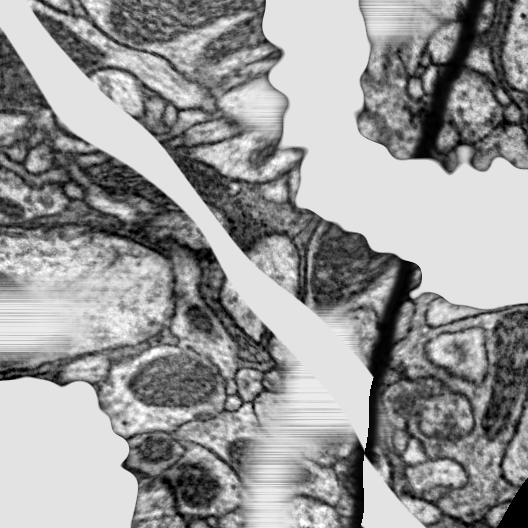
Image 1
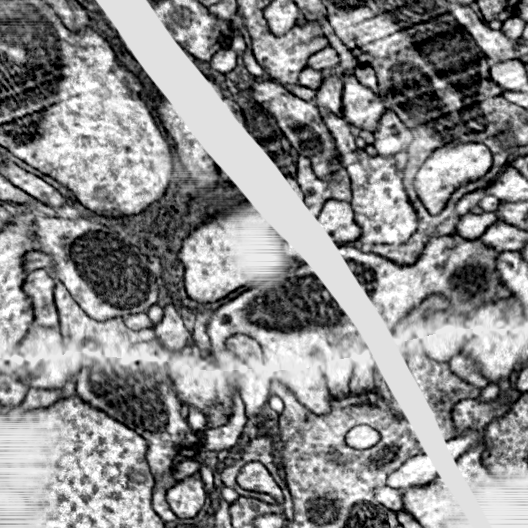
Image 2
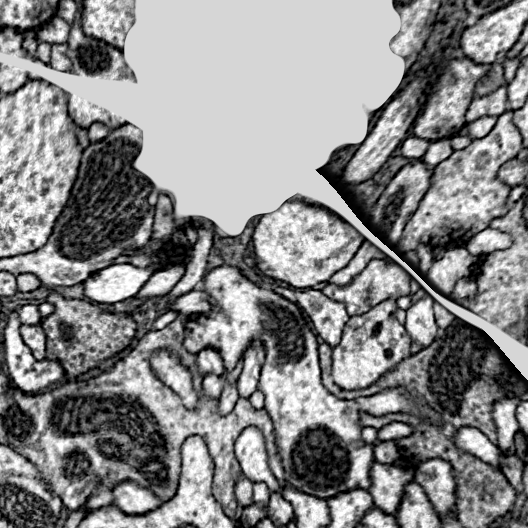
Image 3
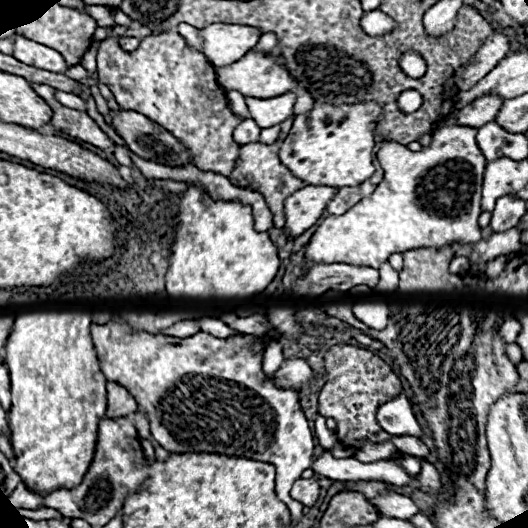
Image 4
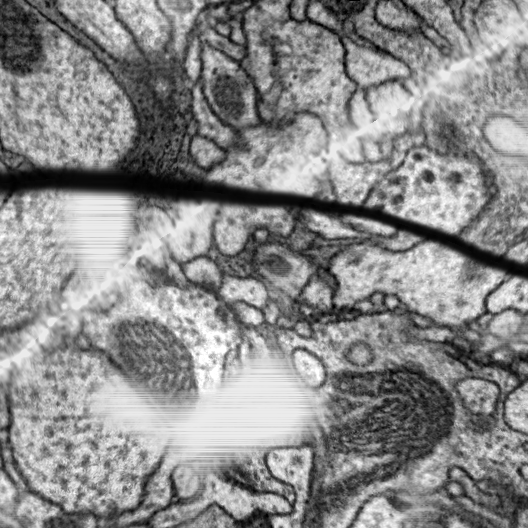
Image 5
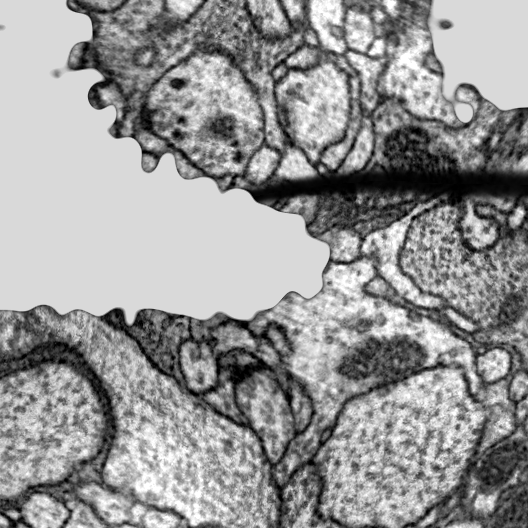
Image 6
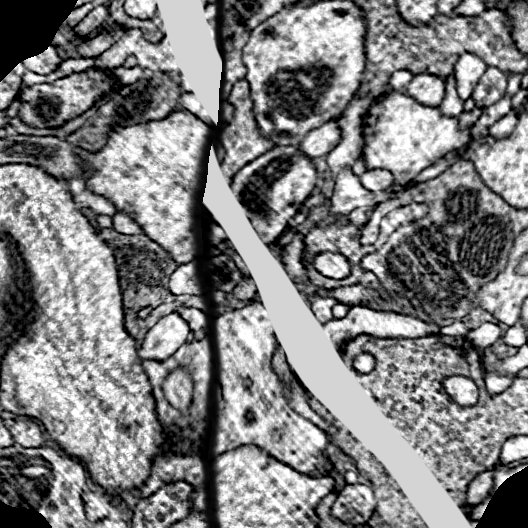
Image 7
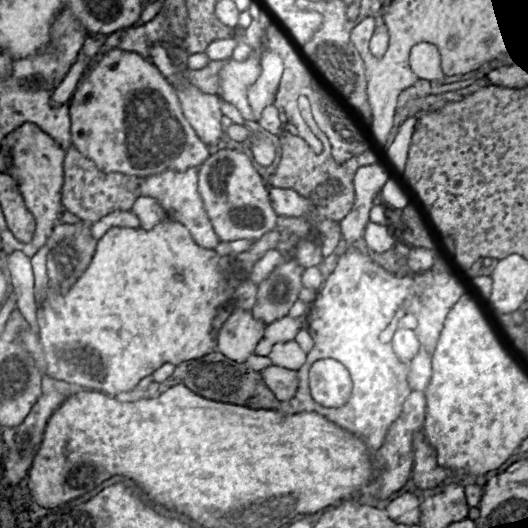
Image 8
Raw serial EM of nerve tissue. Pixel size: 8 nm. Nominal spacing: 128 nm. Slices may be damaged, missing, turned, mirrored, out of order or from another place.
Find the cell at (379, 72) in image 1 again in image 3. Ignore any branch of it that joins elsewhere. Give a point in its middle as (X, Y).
(319, 443)

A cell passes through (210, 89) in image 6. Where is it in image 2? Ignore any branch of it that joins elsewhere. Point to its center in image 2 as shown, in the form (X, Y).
(383, 210)

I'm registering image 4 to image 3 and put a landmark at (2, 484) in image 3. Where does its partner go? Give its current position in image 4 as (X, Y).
(522, 472)

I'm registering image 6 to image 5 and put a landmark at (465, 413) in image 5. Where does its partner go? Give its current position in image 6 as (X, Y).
(451, 120)

